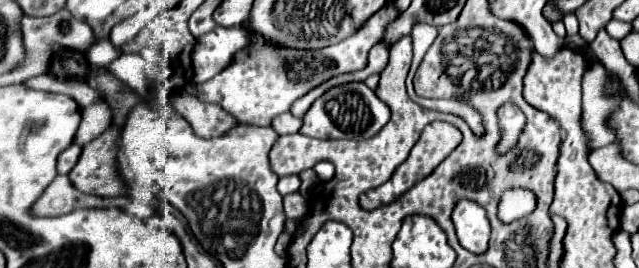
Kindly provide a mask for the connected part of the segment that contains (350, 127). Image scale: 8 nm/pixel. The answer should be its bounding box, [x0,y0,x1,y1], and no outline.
[299,83,389,139]

